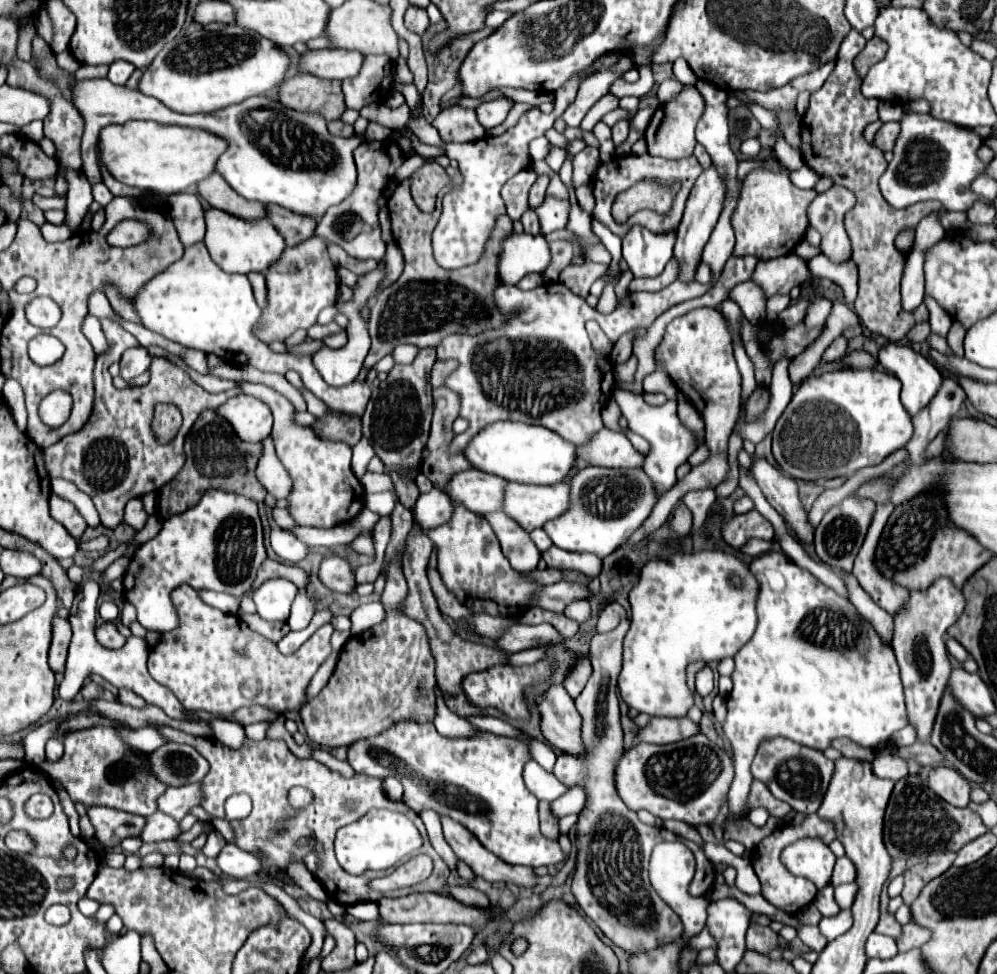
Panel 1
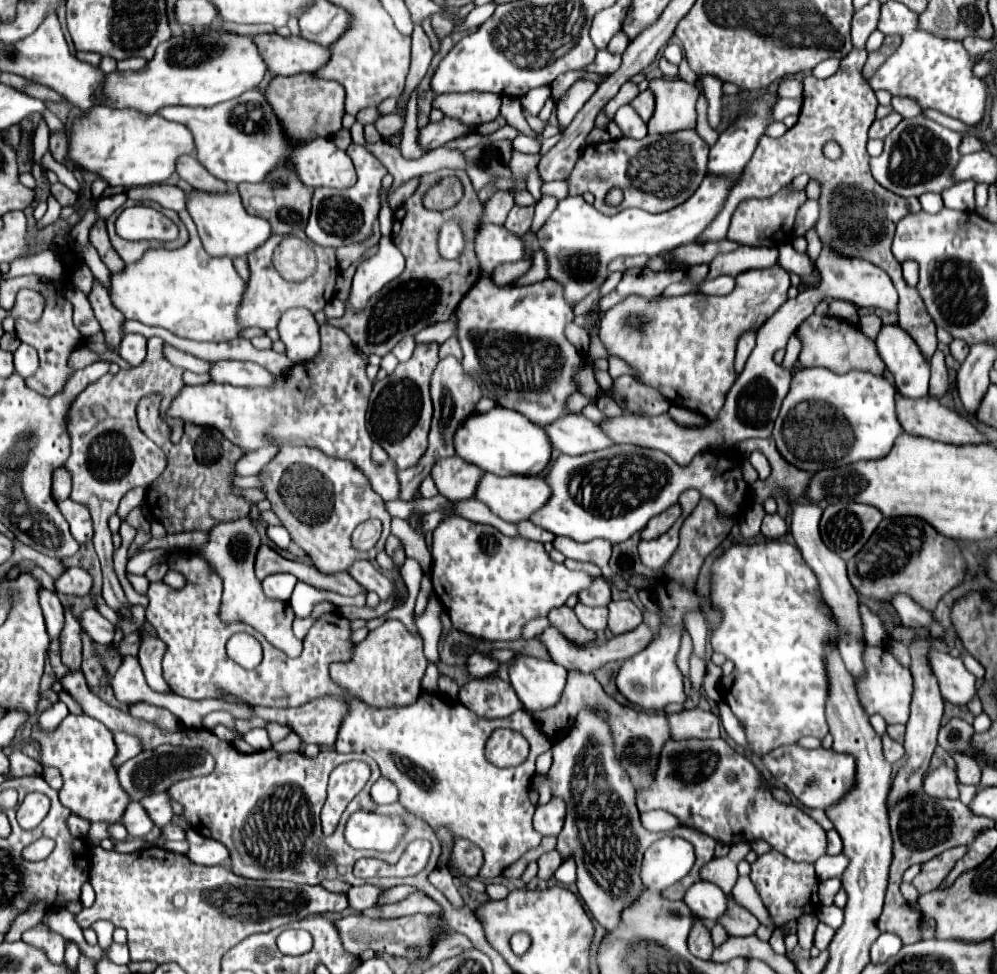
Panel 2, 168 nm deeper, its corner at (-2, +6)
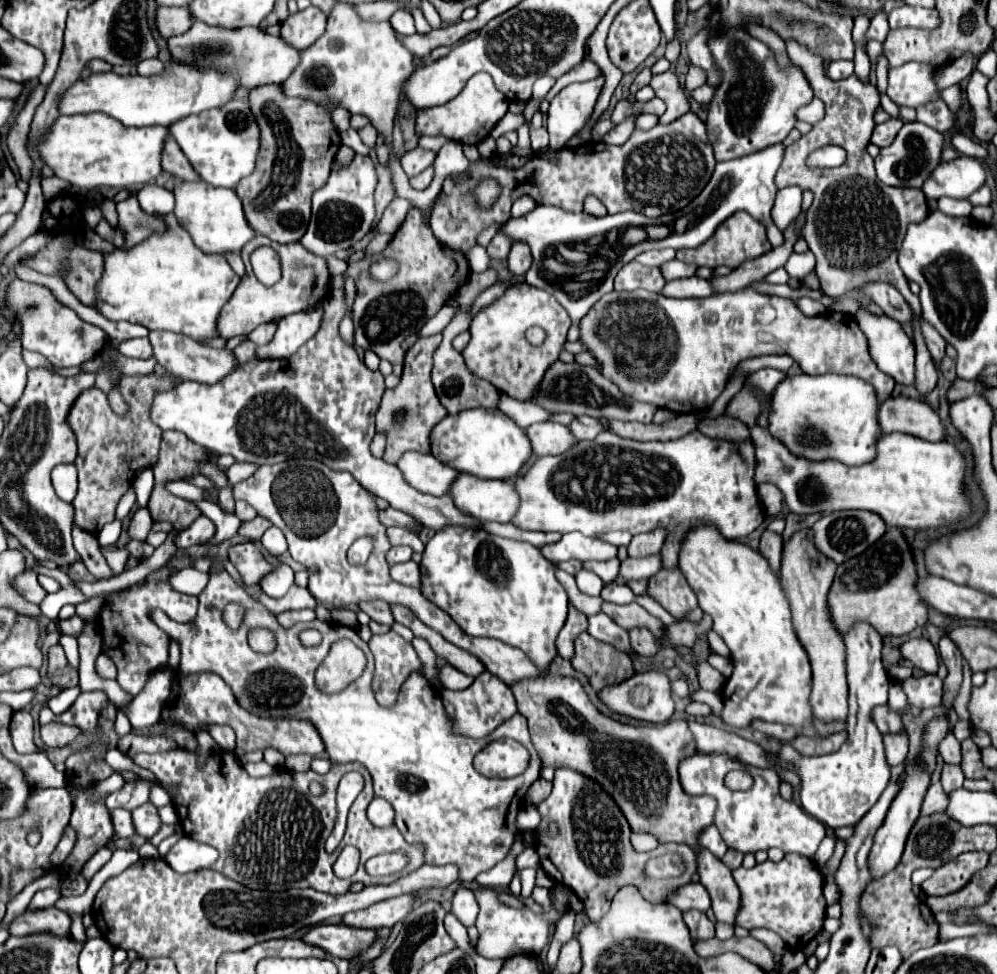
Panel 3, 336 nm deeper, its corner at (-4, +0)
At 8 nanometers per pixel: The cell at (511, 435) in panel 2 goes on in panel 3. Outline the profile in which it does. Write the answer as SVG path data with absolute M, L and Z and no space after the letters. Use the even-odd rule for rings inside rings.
M475 408L459 412L457 416L445 416L431 436L431 454L443 464L449 464L457 472L475 474L481 478L515 478L521 466L531 456L531 444L523 428L519 428L501 410Z

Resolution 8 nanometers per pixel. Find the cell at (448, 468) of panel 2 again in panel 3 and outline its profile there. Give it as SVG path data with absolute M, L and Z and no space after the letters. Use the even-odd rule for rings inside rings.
M403 452L397 468L405 476L405 482L419 492L443 496L449 492L451 482L457 478L457 470L439 462L433 454L419 452Z

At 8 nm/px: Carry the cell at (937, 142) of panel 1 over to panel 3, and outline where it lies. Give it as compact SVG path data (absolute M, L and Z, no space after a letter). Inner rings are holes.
M907 122L891 146L881 148L879 156L875 158L875 170L877 176L887 186L903 186L903 188L921 188L923 182L931 176L931 172L941 162L941 150L943 150L943 134L929 128L921 122Z

